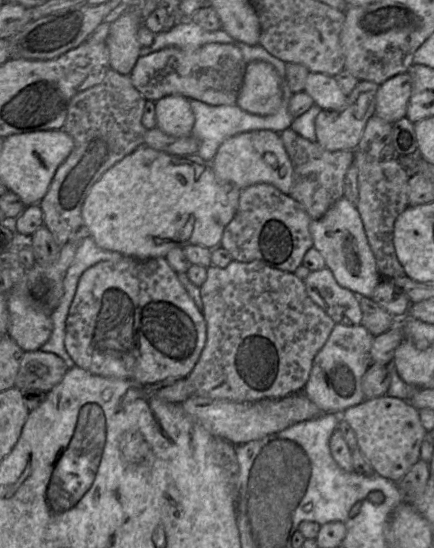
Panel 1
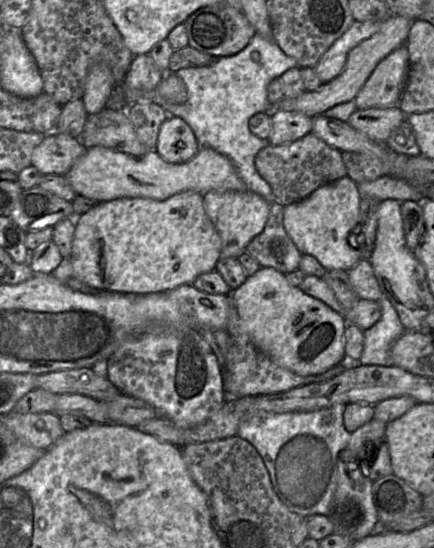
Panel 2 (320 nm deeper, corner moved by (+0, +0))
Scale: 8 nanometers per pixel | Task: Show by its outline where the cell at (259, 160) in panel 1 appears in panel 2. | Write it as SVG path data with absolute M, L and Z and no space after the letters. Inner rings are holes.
M250 190L207 191L203 194L203 203L221 237L221 258L238 258L246 252L249 242L263 231L270 211L270 201Z

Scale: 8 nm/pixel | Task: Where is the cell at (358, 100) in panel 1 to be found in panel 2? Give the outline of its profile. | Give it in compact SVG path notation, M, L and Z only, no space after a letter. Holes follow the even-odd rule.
M405 44L376 66L354 99L357 109L398 105L407 84L409 70L410 56Z

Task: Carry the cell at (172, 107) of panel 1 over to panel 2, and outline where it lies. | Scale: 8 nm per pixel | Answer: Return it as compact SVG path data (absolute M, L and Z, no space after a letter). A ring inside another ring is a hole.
M169 115L161 124L155 150L168 163L184 163L199 151L200 144L190 126L180 117Z

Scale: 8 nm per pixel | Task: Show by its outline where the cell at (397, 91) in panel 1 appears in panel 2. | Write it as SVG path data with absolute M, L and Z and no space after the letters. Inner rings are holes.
M397 106L385 108L358 109L348 118L347 123L376 142L386 142L391 133L406 119Z

